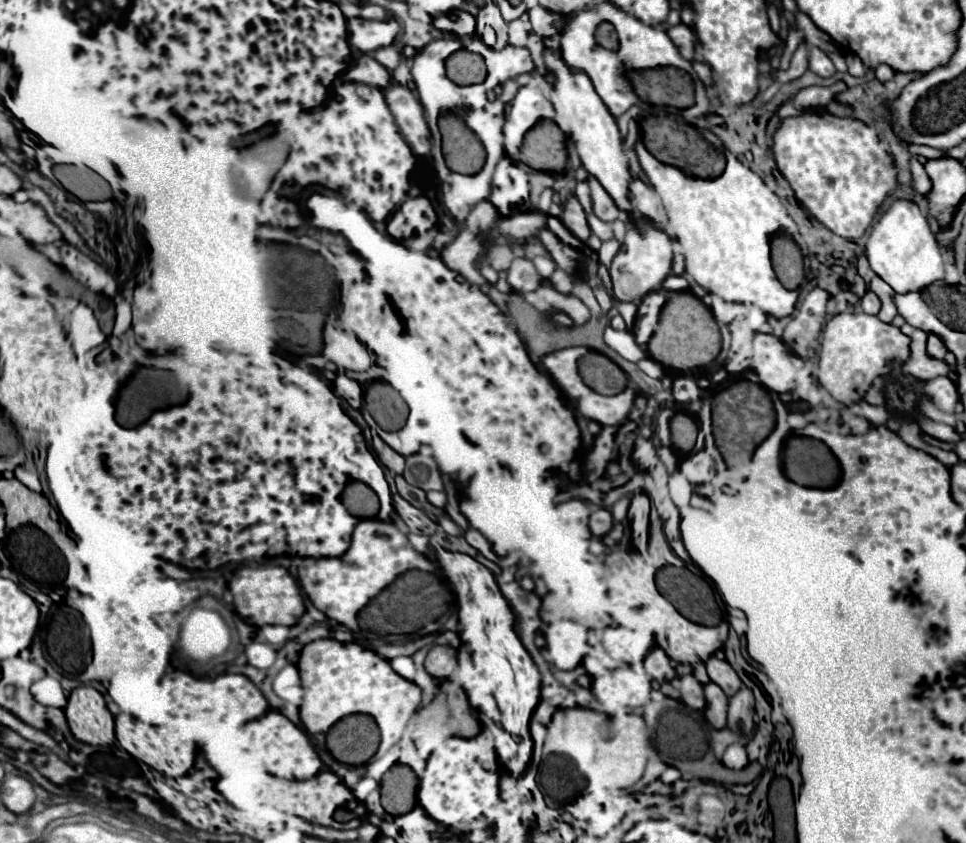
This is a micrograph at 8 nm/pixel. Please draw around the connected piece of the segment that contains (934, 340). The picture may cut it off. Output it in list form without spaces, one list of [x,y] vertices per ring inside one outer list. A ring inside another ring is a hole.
[[[929,335],[929,339],[927,339],[927,353],[931,353],[933,357],[937,357],[937,359],[945,359],[945,355],[947,355],[947,345],[943,343],[943,339],[941,337],[937,337],[937,335]]]

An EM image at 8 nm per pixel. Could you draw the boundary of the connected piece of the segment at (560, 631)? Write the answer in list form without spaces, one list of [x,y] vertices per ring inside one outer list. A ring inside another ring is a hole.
[[[573,621],[547,625],[545,641],[549,659],[557,669],[573,669],[585,655],[585,639],[579,633],[579,625]]]

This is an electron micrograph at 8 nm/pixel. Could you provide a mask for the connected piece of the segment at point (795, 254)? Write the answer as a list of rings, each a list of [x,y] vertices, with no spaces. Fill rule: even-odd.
[[[641,141],[635,145],[635,151],[669,217],[685,257],[687,275],[725,301],[751,303],[775,319],[789,317],[795,311],[799,297],[797,291],[789,289],[799,289],[805,277],[803,255],[799,249],[805,247],[805,241],[779,197],[761,181],[761,177],[731,153],[723,175],[705,181],[687,177],[681,169],[657,161]],[[777,233],[787,233],[789,237]]]

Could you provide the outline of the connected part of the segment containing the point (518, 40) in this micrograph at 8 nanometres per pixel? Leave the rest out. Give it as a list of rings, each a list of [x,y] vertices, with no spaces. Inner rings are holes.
[[[519,17],[519,19],[509,23],[509,43],[511,45],[523,47],[527,43],[527,35],[529,35],[529,21],[527,21],[527,17]]]

